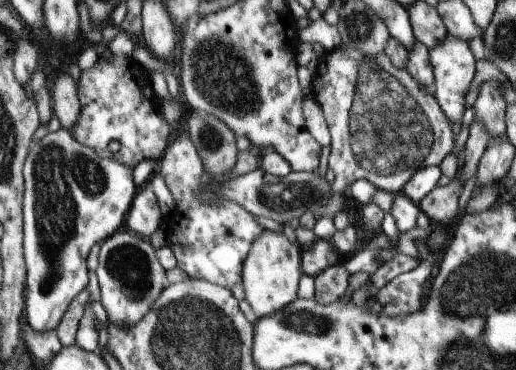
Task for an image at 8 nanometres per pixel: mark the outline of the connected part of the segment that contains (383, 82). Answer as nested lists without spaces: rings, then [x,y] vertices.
[[[340,42],[336,49],[324,51],[317,59],[316,71],[312,75],[315,80],[313,95],[318,105],[321,107],[328,131],[329,131],[329,155],[327,157],[327,174],[329,176],[329,186],[334,194],[342,194],[343,190],[357,179],[367,179],[377,190],[384,190],[393,194],[401,192],[402,186],[407,179],[421,167],[438,166],[445,155],[454,152],[454,141],[450,132],[451,123],[443,114],[440,106],[436,103],[433,94],[427,92],[404,68],[396,68],[384,51],[378,52],[373,56],[362,54],[359,49],[350,47],[344,42]]]

